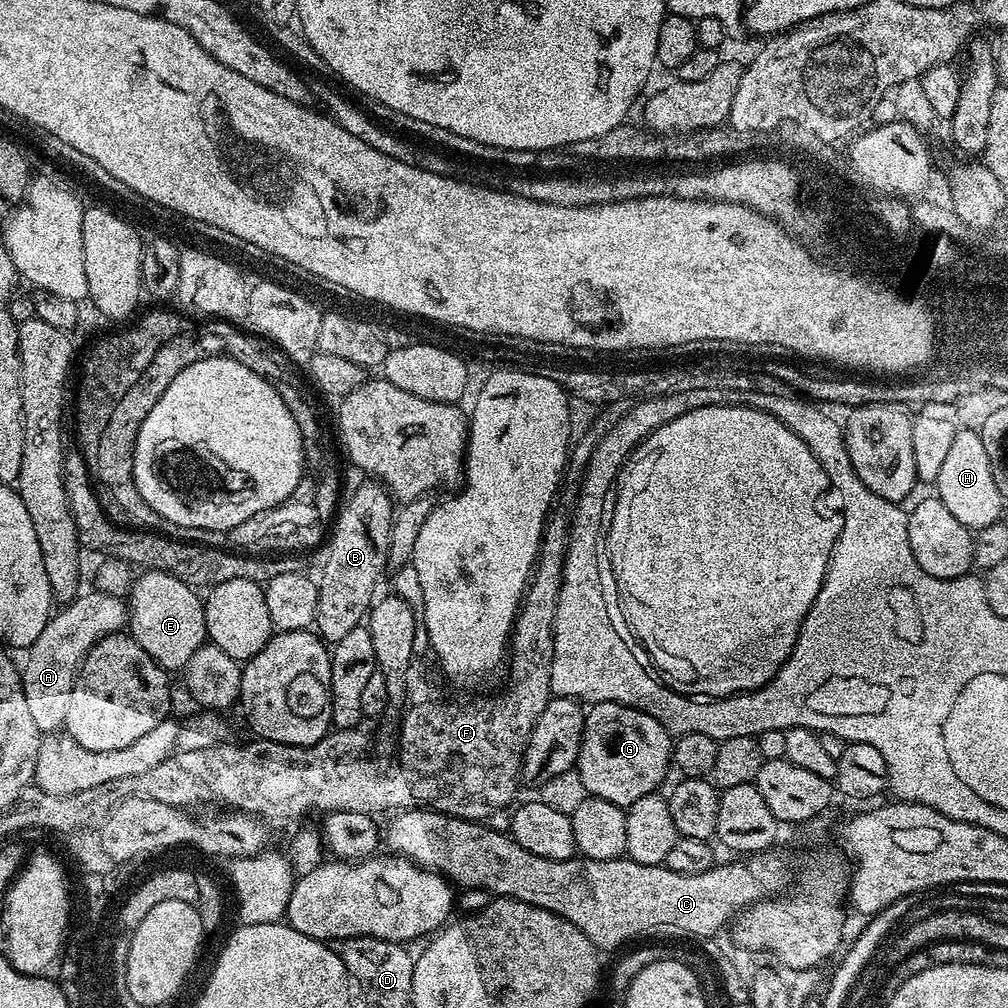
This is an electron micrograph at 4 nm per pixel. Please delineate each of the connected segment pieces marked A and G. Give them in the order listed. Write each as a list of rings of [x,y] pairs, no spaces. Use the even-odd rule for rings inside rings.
[[[95,590],[86,592],[67,601],[61,607],[64,609],[49,619],[42,634],[26,649],[28,661],[22,664],[26,707],[34,717],[34,726],[38,726],[42,734],[56,734],[63,729],[66,709],[70,706],[70,690],[74,690],[76,676],[89,650],[103,636],[119,633],[128,622],[128,605],[121,597]]]
[[[614,702],[591,705],[584,714],[584,729],[580,735],[580,752],[574,765],[582,774],[582,782],[590,796],[597,796],[606,802],[614,802],[627,810],[638,798],[646,798],[657,791],[656,788],[668,776],[672,764],[673,737],[650,714],[637,708],[622,706]]]

